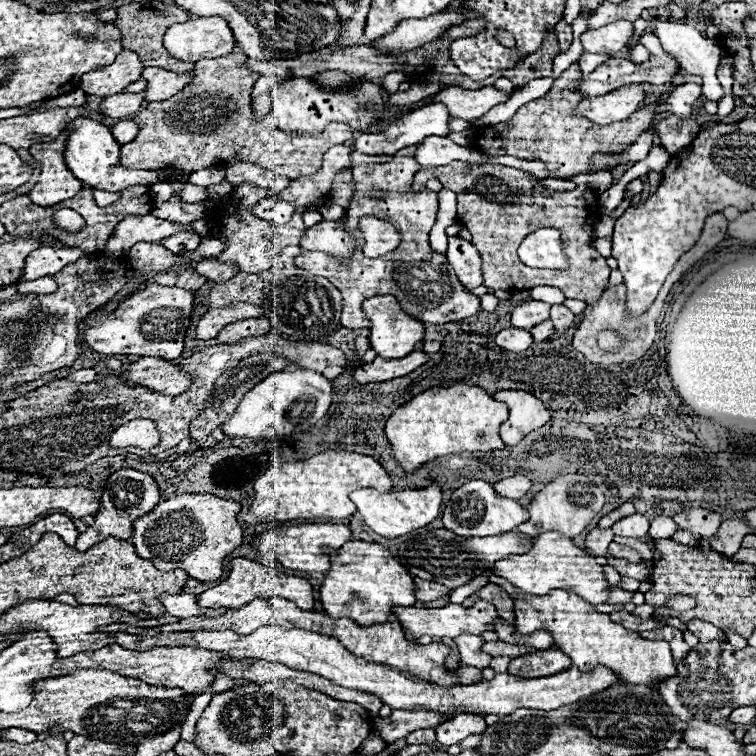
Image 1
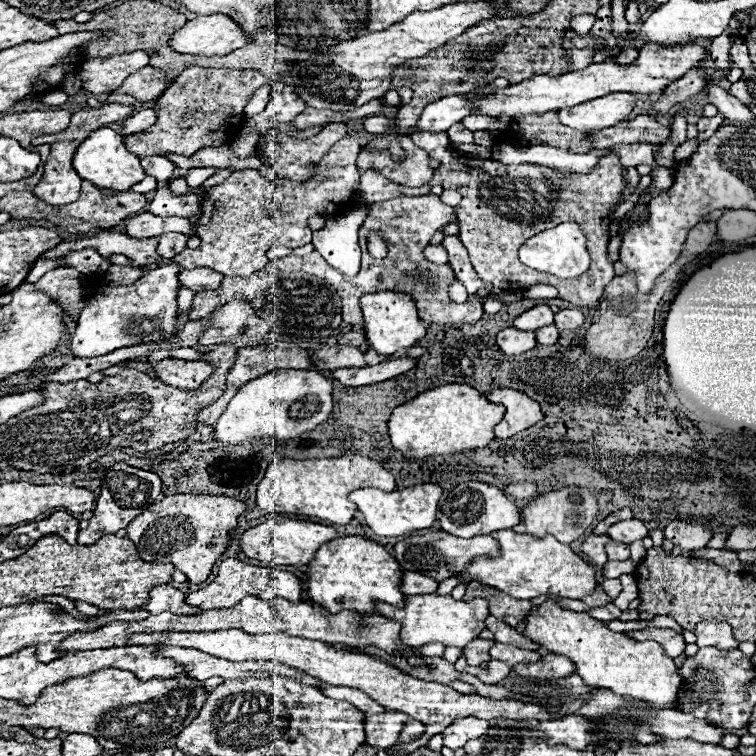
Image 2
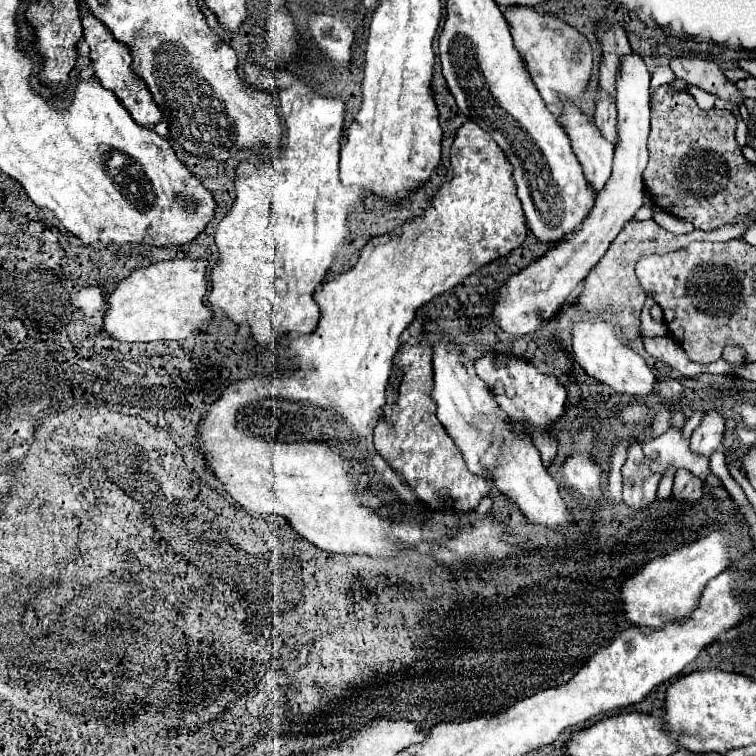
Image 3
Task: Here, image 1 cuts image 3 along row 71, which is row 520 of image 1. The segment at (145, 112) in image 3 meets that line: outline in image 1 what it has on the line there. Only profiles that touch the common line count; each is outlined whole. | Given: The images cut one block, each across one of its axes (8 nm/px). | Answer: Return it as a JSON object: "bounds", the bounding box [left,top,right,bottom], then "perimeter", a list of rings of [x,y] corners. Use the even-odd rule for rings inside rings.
{"bounds":[76,468,160,552],"perimeter":[[[120,468],[116,472],[112,472],[108,476],[108,484],[104,488],[102,500],[100,500],[100,510],[94,516],[94,524],[86,528],[86,532],[82,532],[76,540],[76,550],[84,552],[88,548],[92,548],[94,544],[102,542],[108,536],[120,538],[120,540],[128,540],[132,536],[132,522],[144,514],[148,514],[148,510],[152,510],[156,504],[160,502],[160,490],[156,480],[146,474],[146,472],[138,472],[132,468]]]}

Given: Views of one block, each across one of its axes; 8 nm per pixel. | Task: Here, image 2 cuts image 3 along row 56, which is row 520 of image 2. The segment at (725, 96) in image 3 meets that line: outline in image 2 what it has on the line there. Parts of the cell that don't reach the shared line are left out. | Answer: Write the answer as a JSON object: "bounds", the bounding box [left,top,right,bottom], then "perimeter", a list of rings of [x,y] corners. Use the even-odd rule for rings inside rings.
{"bounds":[664,520,712,550],"perimeter":[[[672,520],[664,528],[664,536],[670,544],[680,546],[682,550],[698,550],[708,544],[712,538],[712,530],[700,522],[688,522],[688,520]]]}

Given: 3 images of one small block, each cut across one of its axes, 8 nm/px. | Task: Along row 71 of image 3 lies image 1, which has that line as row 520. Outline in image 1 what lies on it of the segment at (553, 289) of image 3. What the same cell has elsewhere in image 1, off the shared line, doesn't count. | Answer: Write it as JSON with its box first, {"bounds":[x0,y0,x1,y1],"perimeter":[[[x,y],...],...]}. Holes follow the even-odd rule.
{"bounds":[612,514,650,538],"perimeter":[[[632,514],[628,518],[622,518],[612,526],[614,534],[624,538],[642,538],[648,534],[648,528],[650,528],[650,522],[642,514]]]}

